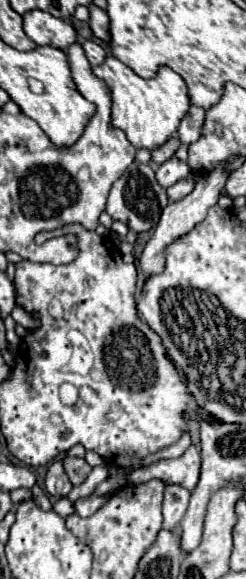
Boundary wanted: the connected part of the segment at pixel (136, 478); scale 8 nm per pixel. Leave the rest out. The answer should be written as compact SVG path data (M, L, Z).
M190 445L176 459L162 459L148 467L140 467L140 469L132 471L132 475L128 477L128 483L140 485L140 483L146 483L156 477L156 479L162 479L164 483L180 485L180 487L192 491L198 483L198 475L200 475L200 451L198 451L198 447Z

